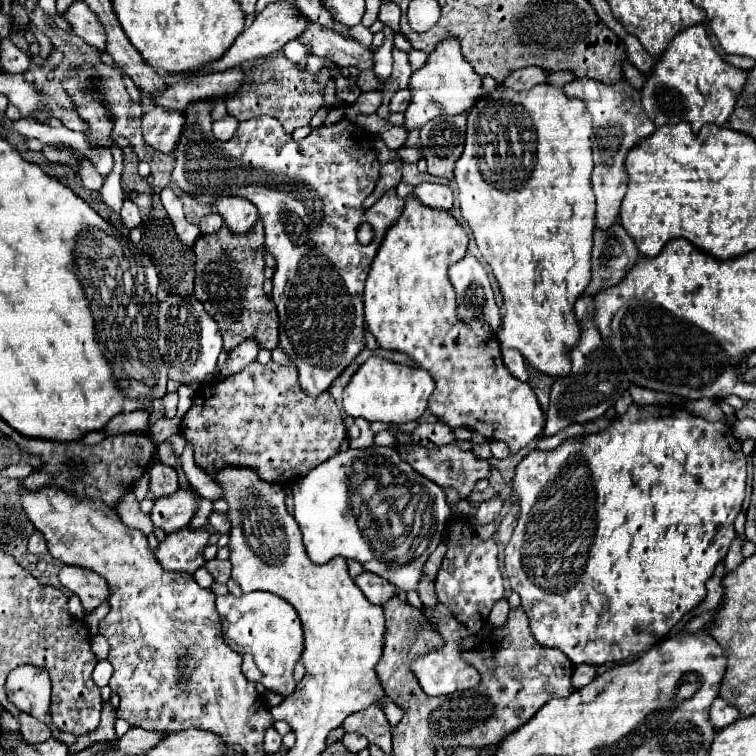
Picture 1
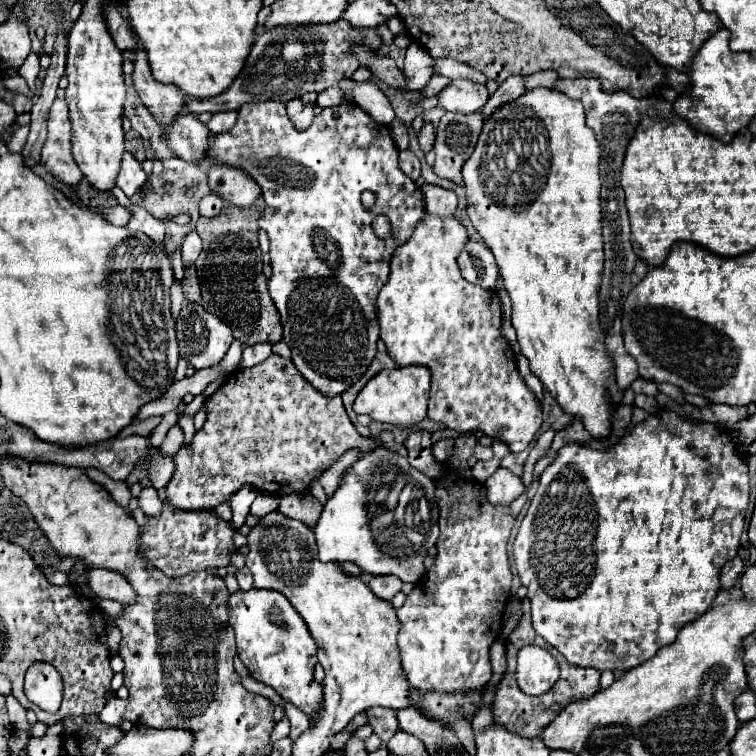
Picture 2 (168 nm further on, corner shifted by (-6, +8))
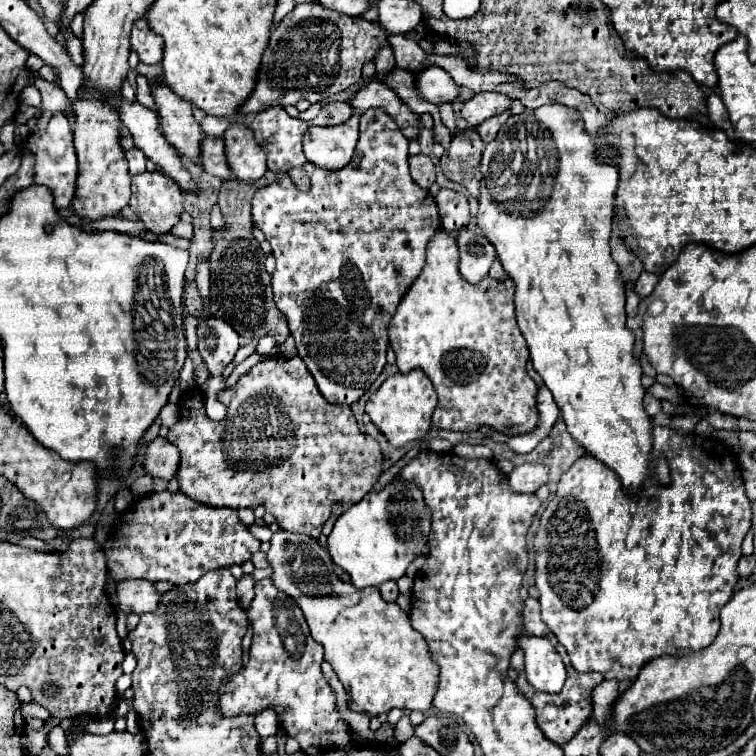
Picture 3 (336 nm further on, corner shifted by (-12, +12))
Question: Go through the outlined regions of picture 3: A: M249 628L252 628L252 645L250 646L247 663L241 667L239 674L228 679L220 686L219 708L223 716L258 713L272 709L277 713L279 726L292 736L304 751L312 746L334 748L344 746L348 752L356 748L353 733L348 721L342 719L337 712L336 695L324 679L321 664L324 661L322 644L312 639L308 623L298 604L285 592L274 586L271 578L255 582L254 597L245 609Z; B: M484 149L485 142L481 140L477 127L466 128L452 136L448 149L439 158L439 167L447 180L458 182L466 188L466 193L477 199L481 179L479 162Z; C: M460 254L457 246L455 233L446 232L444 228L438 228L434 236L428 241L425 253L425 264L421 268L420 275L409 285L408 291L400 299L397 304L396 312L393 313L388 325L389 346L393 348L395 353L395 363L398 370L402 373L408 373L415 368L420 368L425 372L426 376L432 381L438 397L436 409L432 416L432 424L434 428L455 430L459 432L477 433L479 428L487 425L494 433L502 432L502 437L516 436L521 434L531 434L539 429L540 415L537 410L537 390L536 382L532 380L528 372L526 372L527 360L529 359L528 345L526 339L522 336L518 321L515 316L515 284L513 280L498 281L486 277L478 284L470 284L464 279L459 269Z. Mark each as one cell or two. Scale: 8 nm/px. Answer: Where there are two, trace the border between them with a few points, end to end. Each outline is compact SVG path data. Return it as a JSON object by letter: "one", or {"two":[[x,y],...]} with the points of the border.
{"A":"one","B":"one","C":"one"}

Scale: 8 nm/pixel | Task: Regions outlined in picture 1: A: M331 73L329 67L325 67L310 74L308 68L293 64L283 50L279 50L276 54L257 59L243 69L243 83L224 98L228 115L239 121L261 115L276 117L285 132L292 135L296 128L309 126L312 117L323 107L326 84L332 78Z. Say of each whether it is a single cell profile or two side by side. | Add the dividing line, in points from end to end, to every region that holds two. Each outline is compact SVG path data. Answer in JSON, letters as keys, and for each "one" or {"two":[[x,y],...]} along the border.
{"A":"one"}

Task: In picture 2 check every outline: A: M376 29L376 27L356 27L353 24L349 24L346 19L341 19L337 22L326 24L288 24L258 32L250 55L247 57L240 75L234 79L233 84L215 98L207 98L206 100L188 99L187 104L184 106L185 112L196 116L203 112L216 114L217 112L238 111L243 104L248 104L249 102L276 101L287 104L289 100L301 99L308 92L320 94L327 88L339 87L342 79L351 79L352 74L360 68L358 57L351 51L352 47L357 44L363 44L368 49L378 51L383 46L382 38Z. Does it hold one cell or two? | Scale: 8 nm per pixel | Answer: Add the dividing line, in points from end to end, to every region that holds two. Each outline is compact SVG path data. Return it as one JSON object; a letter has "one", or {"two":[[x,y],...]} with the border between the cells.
{"A":"one"}

